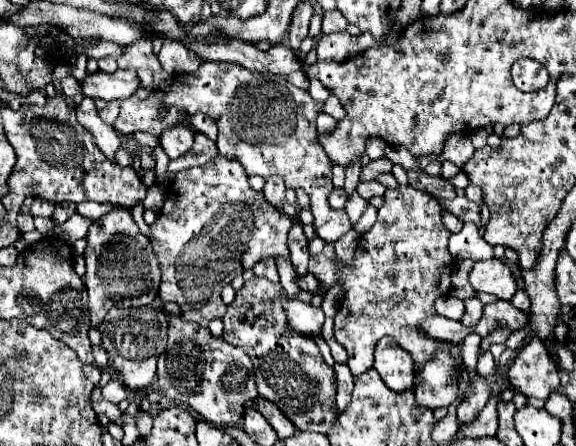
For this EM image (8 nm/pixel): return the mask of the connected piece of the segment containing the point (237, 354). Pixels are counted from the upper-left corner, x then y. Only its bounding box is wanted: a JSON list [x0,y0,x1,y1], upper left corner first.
[158,316,258,426]

